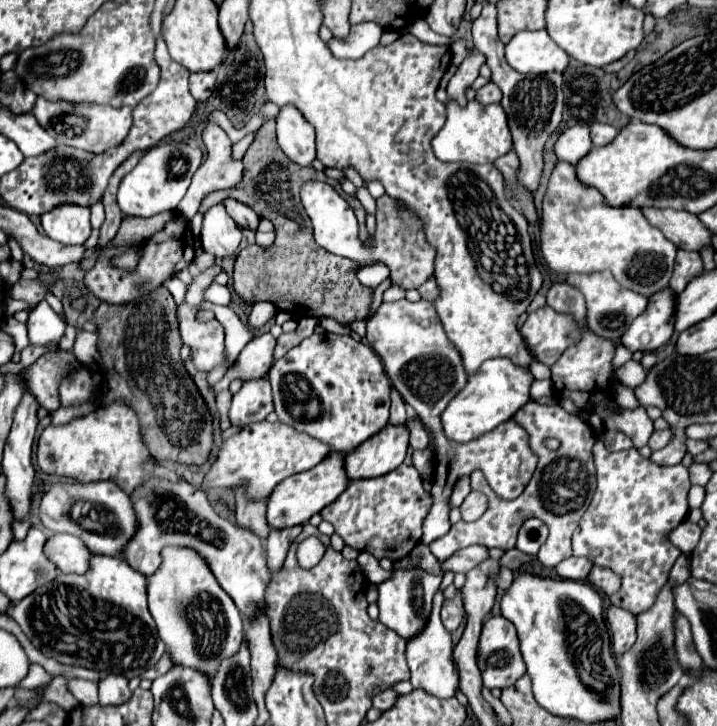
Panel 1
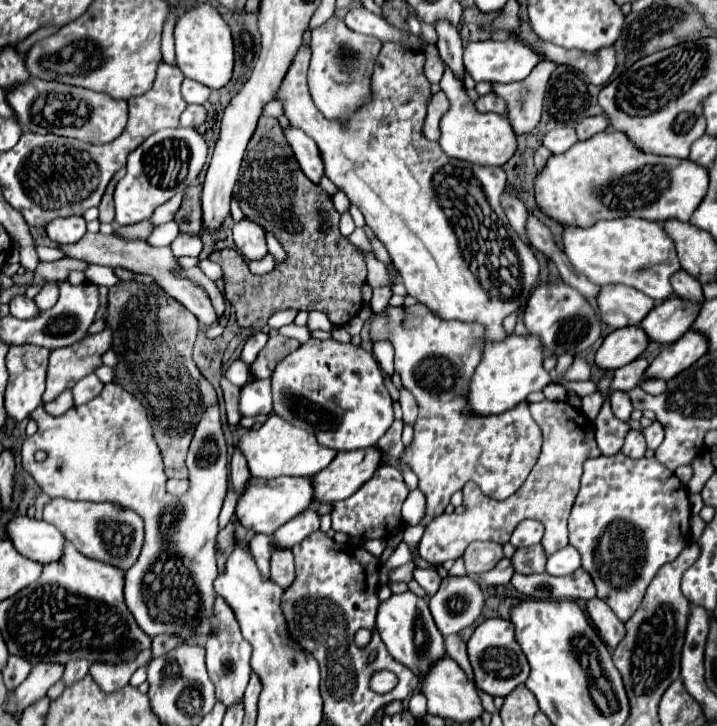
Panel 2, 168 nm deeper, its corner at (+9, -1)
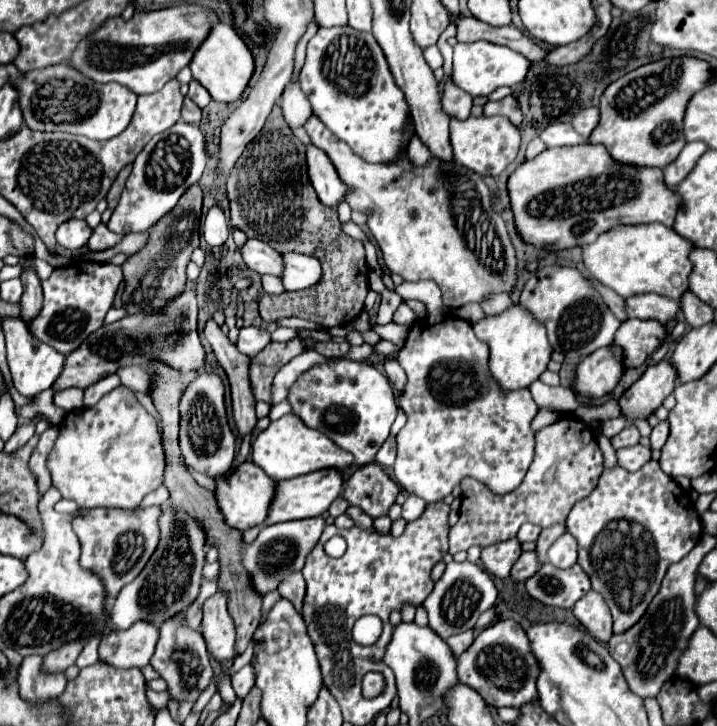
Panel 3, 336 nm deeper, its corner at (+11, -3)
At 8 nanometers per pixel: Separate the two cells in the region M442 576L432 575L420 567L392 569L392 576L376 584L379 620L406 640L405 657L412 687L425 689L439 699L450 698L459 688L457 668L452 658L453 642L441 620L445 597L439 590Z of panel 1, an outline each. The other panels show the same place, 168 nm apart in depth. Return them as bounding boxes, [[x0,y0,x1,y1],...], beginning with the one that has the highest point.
[[376,567,442,640],[405,590,459,699]]

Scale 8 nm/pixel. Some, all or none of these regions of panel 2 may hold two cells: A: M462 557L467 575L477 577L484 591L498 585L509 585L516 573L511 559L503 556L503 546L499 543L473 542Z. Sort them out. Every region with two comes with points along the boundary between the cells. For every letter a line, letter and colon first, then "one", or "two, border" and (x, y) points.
A: two, border (503, 556), (493, 568), (481, 573), (477, 577)

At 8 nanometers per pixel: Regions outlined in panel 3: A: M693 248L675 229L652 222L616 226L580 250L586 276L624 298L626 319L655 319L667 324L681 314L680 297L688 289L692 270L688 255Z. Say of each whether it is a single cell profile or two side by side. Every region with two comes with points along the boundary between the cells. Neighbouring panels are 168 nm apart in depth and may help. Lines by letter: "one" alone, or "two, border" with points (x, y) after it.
A: two, border (624, 299), (629, 295), (641, 293), (657, 293), (679, 299)

